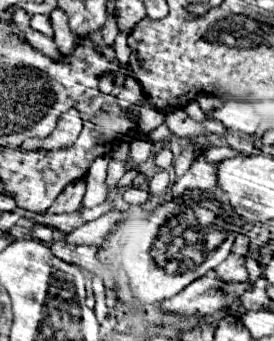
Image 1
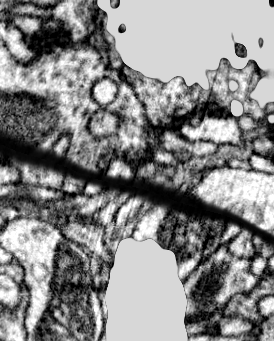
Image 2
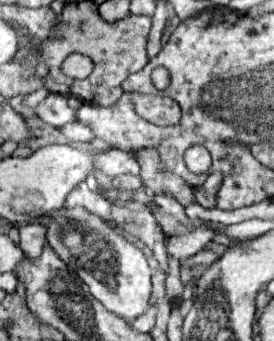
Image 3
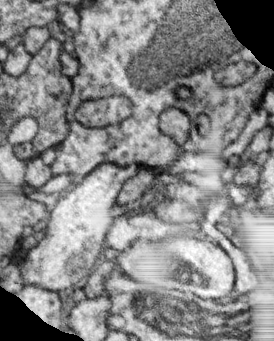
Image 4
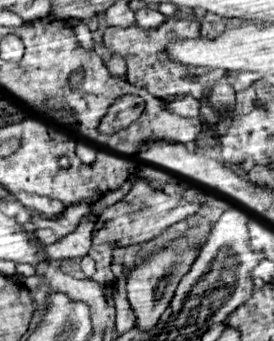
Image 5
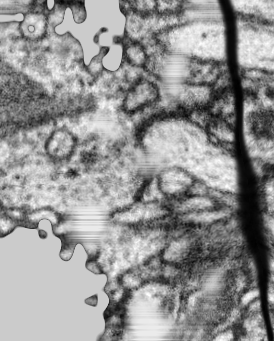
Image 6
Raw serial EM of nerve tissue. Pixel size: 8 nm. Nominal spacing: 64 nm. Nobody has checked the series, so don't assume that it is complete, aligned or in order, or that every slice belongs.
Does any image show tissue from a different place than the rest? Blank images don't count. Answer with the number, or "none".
none

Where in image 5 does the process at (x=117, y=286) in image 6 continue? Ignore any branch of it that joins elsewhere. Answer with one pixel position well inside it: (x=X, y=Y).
(x=143, y=215)

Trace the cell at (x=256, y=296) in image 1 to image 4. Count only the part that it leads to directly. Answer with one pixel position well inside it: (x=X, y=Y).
(x=162, y=320)

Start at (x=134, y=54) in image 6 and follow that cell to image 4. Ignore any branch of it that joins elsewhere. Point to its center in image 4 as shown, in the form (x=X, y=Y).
(x=70, y=66)

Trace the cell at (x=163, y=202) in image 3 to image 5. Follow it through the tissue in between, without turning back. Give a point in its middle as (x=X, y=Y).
(x=75, y=246)

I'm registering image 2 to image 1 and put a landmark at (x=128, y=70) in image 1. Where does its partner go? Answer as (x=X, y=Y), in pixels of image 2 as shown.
(x=123, y=81)

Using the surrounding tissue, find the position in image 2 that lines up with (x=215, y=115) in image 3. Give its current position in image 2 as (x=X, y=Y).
(x=47, y=140)

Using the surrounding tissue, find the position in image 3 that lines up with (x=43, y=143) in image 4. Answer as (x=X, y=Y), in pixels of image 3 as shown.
(x=83, y=90)

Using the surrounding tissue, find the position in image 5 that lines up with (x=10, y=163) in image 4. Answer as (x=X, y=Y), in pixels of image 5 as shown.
(x=223, y=92)

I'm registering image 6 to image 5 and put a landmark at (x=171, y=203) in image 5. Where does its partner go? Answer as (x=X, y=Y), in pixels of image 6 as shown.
(x=180, y=217)

